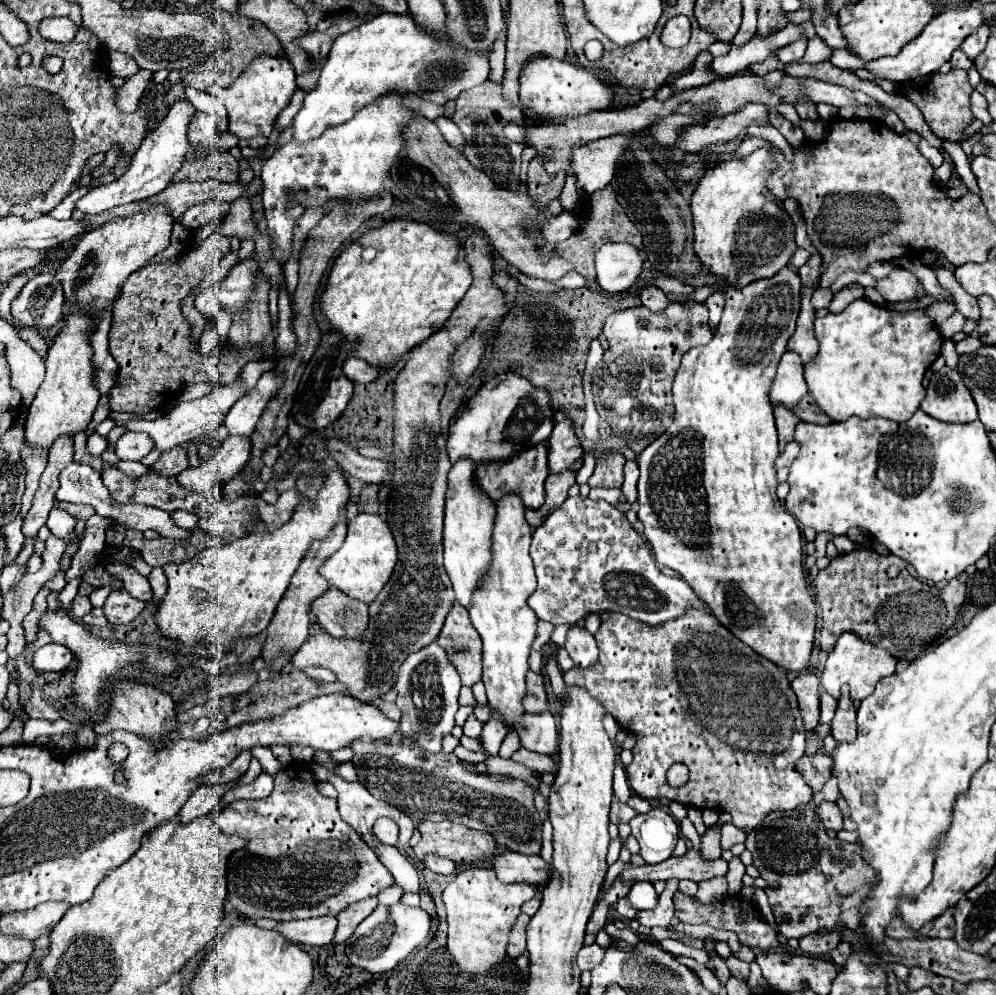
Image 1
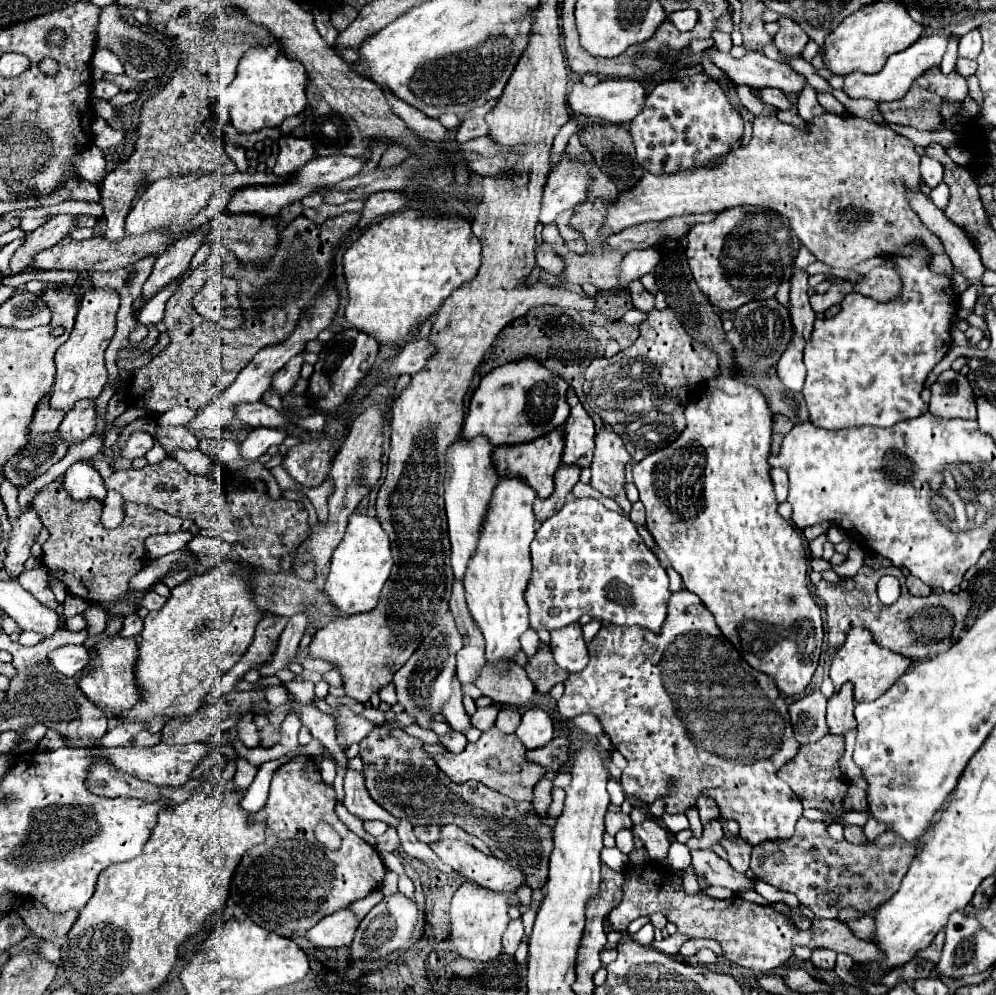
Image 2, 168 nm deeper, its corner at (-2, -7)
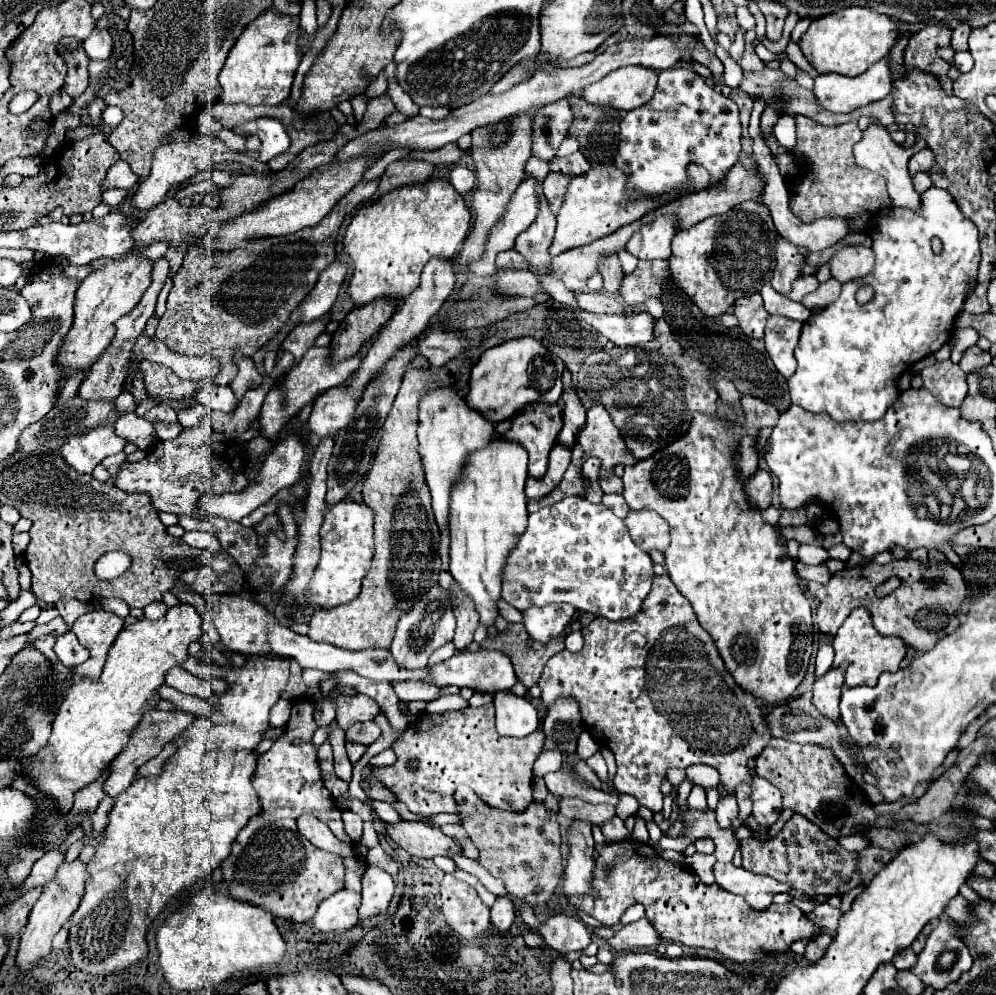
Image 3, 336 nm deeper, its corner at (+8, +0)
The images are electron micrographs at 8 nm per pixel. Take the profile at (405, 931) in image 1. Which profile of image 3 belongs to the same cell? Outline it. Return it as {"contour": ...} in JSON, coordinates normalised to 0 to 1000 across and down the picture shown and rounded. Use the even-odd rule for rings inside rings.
{"contour":[[[367,869],[363,877],[363,910],[361,924],[382,920],[390,914],[390,908],[396,899],[396,885],[380,869]]]}

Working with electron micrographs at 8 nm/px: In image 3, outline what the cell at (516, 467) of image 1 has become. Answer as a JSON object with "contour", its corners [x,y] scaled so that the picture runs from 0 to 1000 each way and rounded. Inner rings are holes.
{"contour":[[[538,405],[538,409],[530,409],[530,413],[522,415],[524,417],[518,417],[518,421],[500,425],[496,431],[504,433],[506,441],[522,445],[532,457],[530,475],[534,479],[544,479],[550,469],[550,455],[564,429],[564,409],[560,405],[554,409]]]}

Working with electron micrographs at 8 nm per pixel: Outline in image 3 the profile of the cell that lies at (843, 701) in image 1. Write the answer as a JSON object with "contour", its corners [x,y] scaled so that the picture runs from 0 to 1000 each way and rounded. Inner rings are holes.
{"contour":[[[835,670],[831,672],[825,680],[821,680],[817,684],[817,711],[833,721],[833,723],[843,723],[843,715],[841,715],[841,707],[843,707],[843,696],[845,696],[845,688],[847,688],[847,670]]]}

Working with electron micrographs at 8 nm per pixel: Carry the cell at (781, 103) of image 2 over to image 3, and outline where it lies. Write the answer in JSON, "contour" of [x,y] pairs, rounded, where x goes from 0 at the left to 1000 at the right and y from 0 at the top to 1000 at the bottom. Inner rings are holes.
{"contour":[[[751,43],[751,45],[749,45],[749,51],[747,51],[747,55],[743,57],[741,65],[743,65],[747,71],[763,71],[763,69],[767,69],[767,63],[765,63],[765,61],[761,59],[761,55],[757,53],[757,43]]]}

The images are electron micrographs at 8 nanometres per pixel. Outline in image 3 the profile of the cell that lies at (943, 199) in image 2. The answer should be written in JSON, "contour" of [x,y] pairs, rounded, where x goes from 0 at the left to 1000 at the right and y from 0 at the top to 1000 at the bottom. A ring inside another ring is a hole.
{"contour":[[[934,188],[924,202],[926,206],[920,212],[898,208],[892,216],[888,216],[888,220],[884,220],[873,234],[880,260],[873,276],[847,284],[843,298],[825,313],[815,315],[807,325],[803,345],[799,349],[801,371],[791,381],[795,405],[813,415],[827,413],[837,423],[880,423],[904,397],[898,387],[900,381],[926,359],[940,355],[956,339],[958,323],[964,317],[972,296],[972,284],[982,278],[982,232],[980,226],[964,214],[964,208],[952,192]],[[938,238],[946,242],[944,254],[936,252]],[[863,286],[876,286],[880,292],[878,301],[869,307],[861,307],[859,303],[859,292]]]}

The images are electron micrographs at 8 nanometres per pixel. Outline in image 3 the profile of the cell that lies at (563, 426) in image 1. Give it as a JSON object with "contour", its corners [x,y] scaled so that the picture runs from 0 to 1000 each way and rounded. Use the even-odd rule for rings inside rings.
{"contour":[[[566,373],[564,377],[566,383],[566,395],[564,395],[564,407],[566,407],[566,429],[560,437],[560,445],[574,449],[578,445],[578,437],[582,435],[582,431],[588,425],[588,411],[582,405],[582,399],[578,397],[576,389],[574,389],[574,381],[572,375]]]}

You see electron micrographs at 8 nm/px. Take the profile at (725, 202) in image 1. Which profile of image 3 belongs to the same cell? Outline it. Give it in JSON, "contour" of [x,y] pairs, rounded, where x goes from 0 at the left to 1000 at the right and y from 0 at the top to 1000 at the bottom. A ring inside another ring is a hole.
{"contour":[[[749,202],[727,216],[711,218],[693,230],[681,232],[675,240],[673,272],[675,282],[711,319],[723,319],[747,296],[761,294],[775,280],[777,246],[781,232],[767,204]]]}

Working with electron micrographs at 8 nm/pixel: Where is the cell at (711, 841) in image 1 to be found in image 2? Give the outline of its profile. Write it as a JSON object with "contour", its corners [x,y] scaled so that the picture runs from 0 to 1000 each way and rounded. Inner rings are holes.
{"contour":[[[717,824],[715,828],[707,830],[705,842],[693,842],[689,846],[689,850],[691,852],[711,852],[711,854],[715,854],[715,850],[723,848],[725,842],[727,842],[727,832],[725,832],[725,828],[721,824]]]}

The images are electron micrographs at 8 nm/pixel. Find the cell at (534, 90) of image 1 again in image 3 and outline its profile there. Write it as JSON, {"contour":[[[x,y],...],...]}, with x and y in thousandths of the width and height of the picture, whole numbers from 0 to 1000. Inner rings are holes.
{"contour":[[[627,67],[586,89],[584,97],[596,106],[612,106],[620,112],[635,112],[651,104],[659,91],[661,73],[653,67]]]}

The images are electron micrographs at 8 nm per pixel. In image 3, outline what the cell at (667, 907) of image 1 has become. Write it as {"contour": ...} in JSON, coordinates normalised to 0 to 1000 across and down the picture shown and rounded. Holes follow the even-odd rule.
{"contour":[[[641,924],[627,930],[622,936],[610,945],[612,954],[617,957],[636,956],[641,952],[659,952],[663,948],[661,938],[651,928],[651,924]]]}

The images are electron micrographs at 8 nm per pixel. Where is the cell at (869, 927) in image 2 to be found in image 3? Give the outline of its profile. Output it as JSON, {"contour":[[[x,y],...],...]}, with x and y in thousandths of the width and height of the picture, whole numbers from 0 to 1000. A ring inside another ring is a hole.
{"contour":[[[825,908],[825,910],[819,910],[815,916],[809,916],[809,920],[811,920],[811,924],[815,924],[815,928],[823,930],[827,936],[837,938],[845,918],[843,918],[843,914],[837,914],[831,908]]]}

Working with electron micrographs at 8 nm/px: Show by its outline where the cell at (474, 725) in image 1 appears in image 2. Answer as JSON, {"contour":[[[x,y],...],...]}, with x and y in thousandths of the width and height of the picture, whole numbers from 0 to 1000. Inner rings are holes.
{"contour":[[[456,683],[454,702],[452,702],[452,706],[448,708],[448,712],[446,712],[446,720],[448,720],[450,728],[454,730],[454,734],[466,738],[468,734],[474,732],[474,726],[472,726],[472,720],[468,718],[468,714],[466,714],[464,699],[466,699],[466,697],[464,697],[464,689],[462,689],[460,683]]]}

